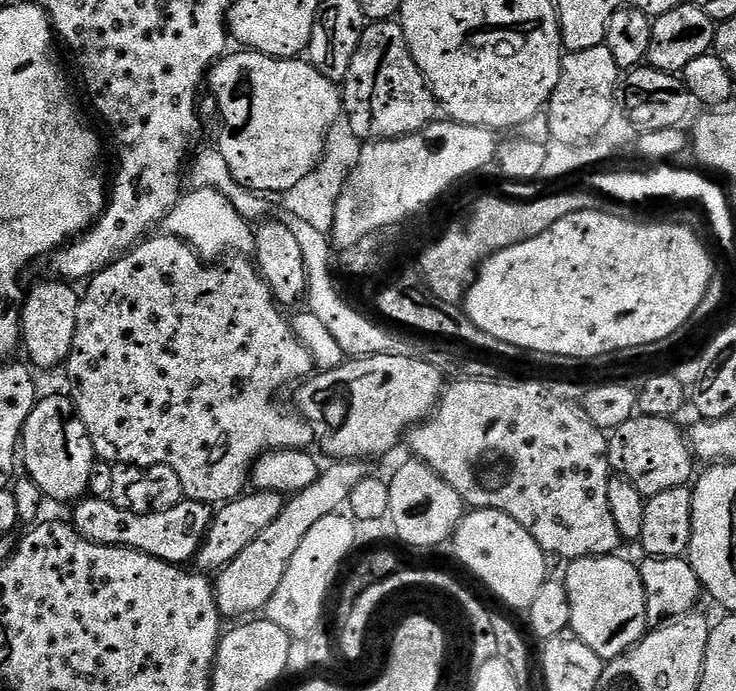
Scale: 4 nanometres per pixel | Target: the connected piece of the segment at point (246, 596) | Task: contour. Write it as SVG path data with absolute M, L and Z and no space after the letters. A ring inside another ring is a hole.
M338 460L329 465L314 482L310 482L310 486L306 486L306 490L296 493L285 503L279 518L270 522L270 526L238 554L238 558L220 569L214 587L221 617L248 618L259 613L256 612L259 608L260 611L267 609L270 598L274 598L274 590L278 590L282 582L282 574L286 574L286 566L290 566L290 558L298 551L298 546L302 546L302 538L306 538L310 526L322 518L337 515L347 505L350 490L370 474L369 465L363 460Z

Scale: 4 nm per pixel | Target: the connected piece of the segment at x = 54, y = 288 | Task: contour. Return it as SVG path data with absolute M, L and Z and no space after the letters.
M60 278L44 280L31 289L27 289L22 301L24 312L20 316L20 330L22 333L22 344L28 347L27 359L37 369L56 368L67 361L72 352L74 342L74 330L78 322L78 306L80 305L81 293L75 292L71 283Z

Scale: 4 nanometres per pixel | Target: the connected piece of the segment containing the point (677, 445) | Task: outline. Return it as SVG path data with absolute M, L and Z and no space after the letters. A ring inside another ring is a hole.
M639 414L607 433L608 467L617 476L623 476L645 498L662 494L662 490L685 487L693 479L692 446L685 429L669 417L650 417ZM689 479L689 480L688 480Z

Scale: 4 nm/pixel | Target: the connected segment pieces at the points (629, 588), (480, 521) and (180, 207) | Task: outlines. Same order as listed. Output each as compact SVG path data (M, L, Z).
M620 554L587 556L571 561L562 575L564 589L570 598L571 635L586 642L586 646L605 662L629 652L650 628L640 569L622 557Z
M477 508L469 511L456 525L454 545L456 556L501 600L512 608L526 610L533 602L544 581L549 579L549 557L530 538L530 534L514 518L498 510Z
M212 188L192 190L181 195L180 201L164 217L162 228L167 235L185 240L201 258L208 262L215 261L228 253L248 254L254 248L253 225L235 212L222 193Z

